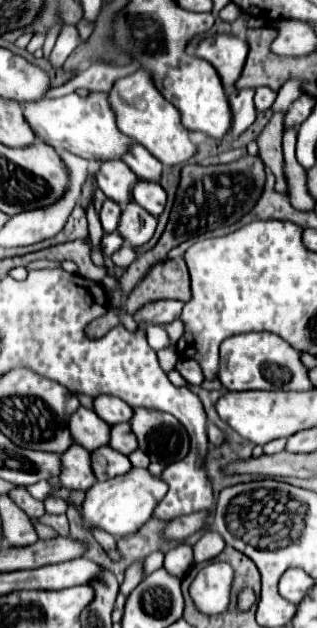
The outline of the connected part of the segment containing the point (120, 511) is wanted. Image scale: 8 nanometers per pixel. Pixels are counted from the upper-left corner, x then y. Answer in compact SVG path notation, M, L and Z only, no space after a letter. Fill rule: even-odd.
M133 467L131 473L125 473L123 477L115 477L111 481L95 483L87 491L87 499L83 503L83 525L87 531L89 527L101 527L113 537L123 539L127 535L137 533L151 519L155 505L159 505L165 493L167 493L167 483L161 477L151 475L149 469Z

